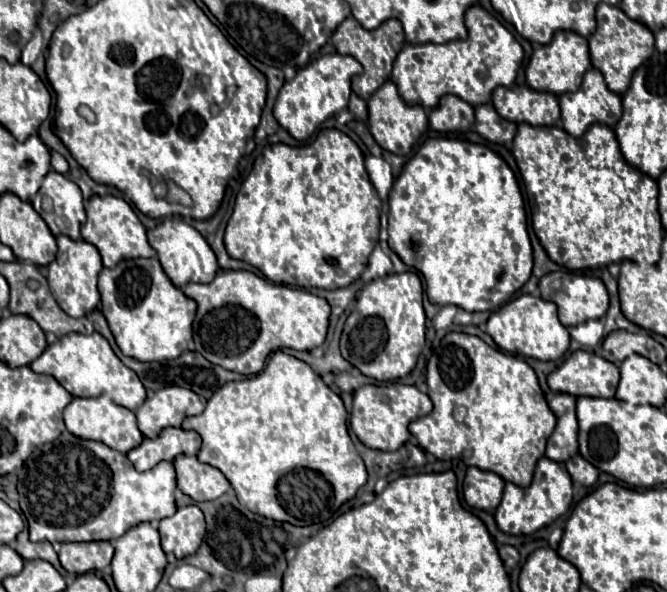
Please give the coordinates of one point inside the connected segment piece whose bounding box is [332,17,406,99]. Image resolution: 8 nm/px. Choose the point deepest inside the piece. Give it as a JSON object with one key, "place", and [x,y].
{"place":[376,50]}

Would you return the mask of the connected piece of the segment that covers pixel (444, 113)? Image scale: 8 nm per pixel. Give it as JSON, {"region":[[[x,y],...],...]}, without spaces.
{"region":[[[444,95],[428,113],[430,127],[440,133],[466,131],[474,123],[474,107],[456,95]]]}

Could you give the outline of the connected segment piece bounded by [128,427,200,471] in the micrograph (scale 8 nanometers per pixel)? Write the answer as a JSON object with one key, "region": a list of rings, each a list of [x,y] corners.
{"region":[[[166,427],[156,439],[144,441],[128,451],[128,459],[138,471],[152,469],[160,461],[174,461],[176,455],[196,455],[200,449],[200,435],[182,427]]]}

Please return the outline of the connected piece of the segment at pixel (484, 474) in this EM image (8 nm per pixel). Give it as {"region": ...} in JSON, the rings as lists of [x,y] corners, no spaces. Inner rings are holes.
{"region":[[[468,467],[462,491],[464,491],[464,499],[470,507],[492,513],[500,505],[500,495],[504,491],[504,479],[492,471]]]}

